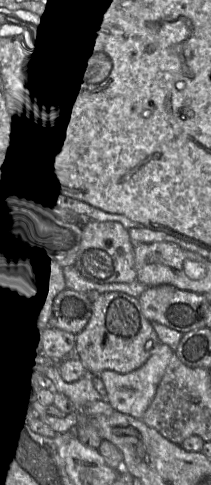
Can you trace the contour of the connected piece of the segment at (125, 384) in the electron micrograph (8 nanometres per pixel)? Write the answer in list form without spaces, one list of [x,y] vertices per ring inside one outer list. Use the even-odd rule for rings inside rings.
[[[160,343],[144,365],[132,372],[121,374],[113,370],[102,371],[98,377],[103,381],[107,392],[104,400],[115,411],[141,419],[155,396],[157,387],[173,353],[174,351],[168,345]]]

